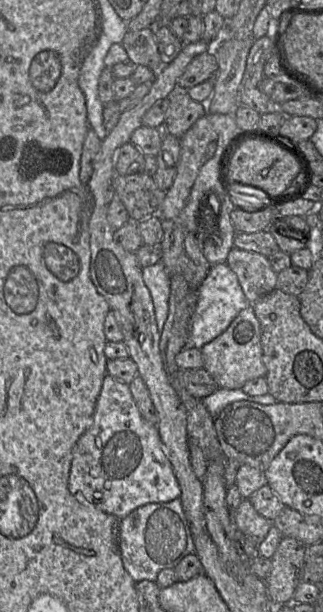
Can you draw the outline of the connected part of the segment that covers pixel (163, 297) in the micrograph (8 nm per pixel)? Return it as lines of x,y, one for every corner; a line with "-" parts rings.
162,262
142,268
142,277
150,292
156,323
160,331
168,315
170,278

